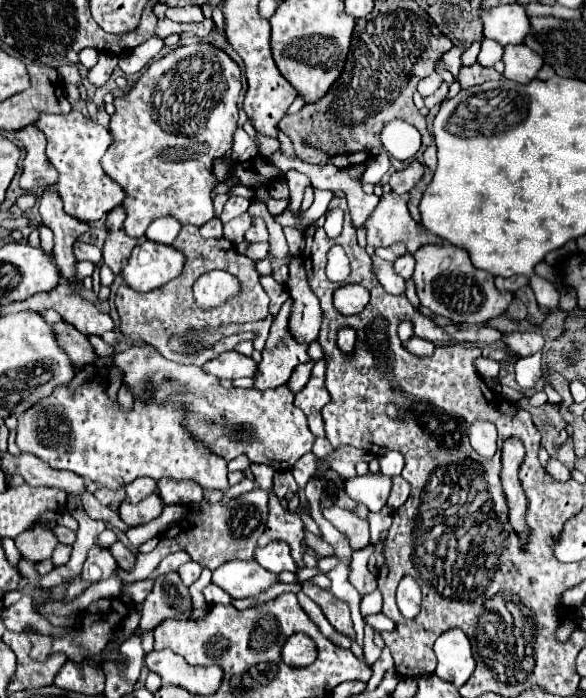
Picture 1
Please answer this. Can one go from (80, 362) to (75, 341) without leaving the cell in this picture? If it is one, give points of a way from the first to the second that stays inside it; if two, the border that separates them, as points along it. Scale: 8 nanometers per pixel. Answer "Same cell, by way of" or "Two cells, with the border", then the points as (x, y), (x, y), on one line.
Same cell, by way of (79, 352)

